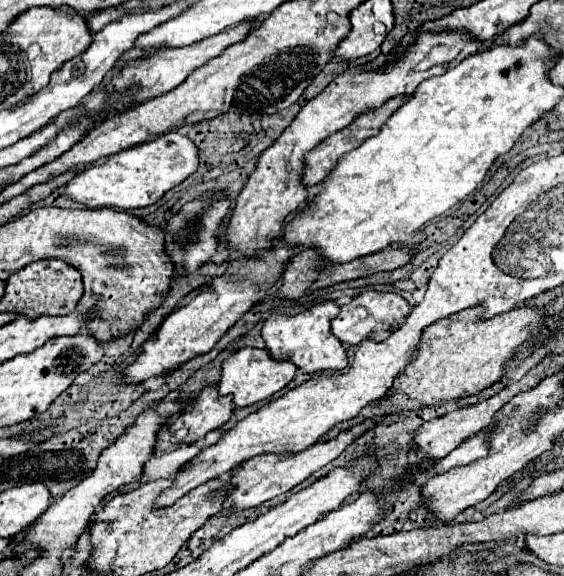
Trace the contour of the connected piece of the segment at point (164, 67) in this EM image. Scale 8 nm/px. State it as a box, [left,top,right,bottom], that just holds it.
[106,23,250,103]

